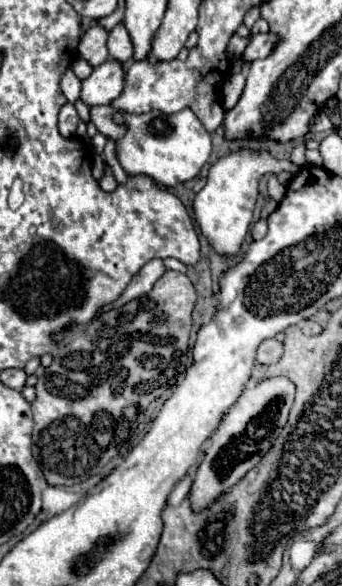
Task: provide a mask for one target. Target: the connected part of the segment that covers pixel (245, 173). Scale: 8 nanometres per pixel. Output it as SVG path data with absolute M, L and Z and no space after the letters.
M255 149L233 151L211 165L207 175L207 185L197 193L193 209L203 235L209 239L211 247L217 253L235 255L241 249L241 243L249 233L249 225L259 193L257 191L259 179L271 171L283 171L283 169L291 173L299 171L299 167L295 167L291 161L279 161L267 151L255 151Z

